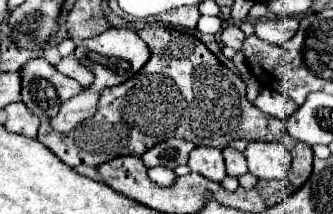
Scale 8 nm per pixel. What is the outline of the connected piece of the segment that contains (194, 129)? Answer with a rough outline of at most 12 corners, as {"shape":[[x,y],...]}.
{"shape":[[138,30],[140,74],[38,140],[64,164],[142,156],[168,138],[282,142],[298,190],[312,148],[246,98],[192,34]]}

